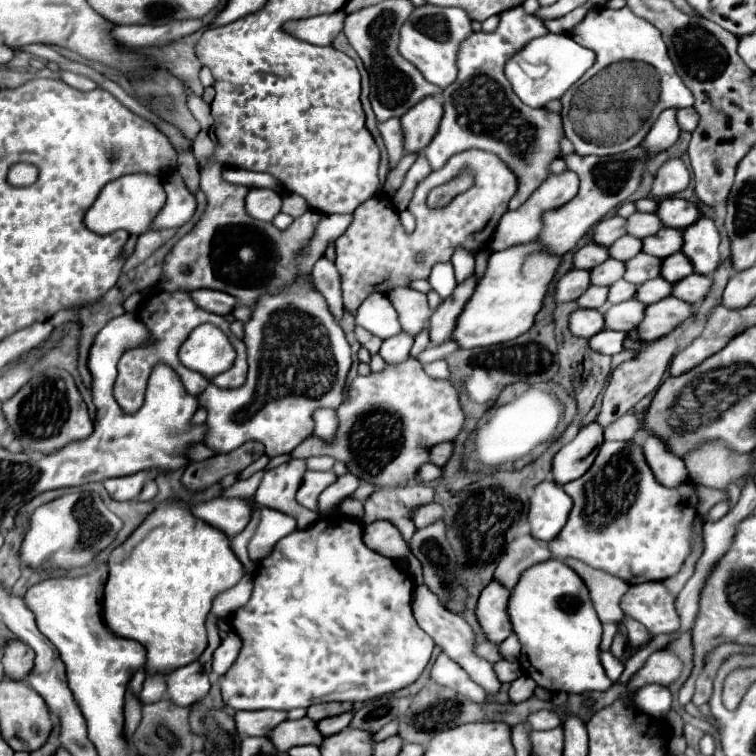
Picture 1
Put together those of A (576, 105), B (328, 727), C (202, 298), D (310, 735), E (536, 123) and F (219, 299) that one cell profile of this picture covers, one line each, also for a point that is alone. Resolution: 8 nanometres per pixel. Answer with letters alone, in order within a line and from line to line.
A
B
C F
D
E

